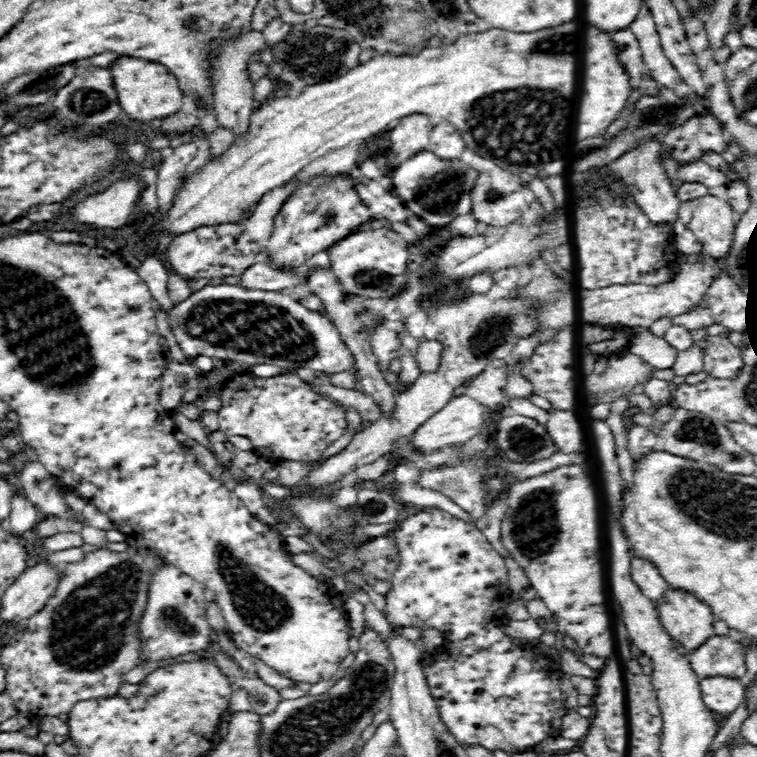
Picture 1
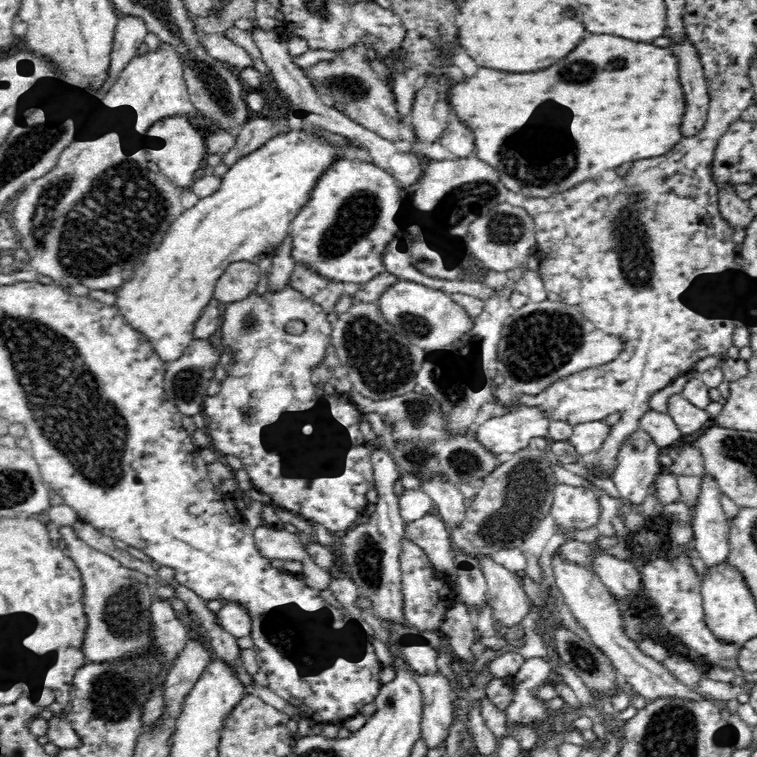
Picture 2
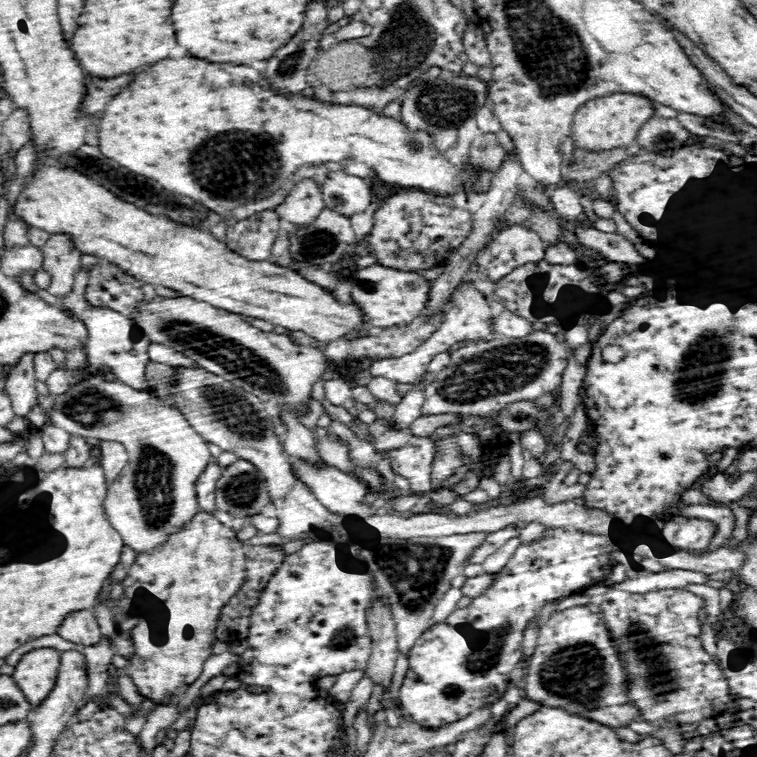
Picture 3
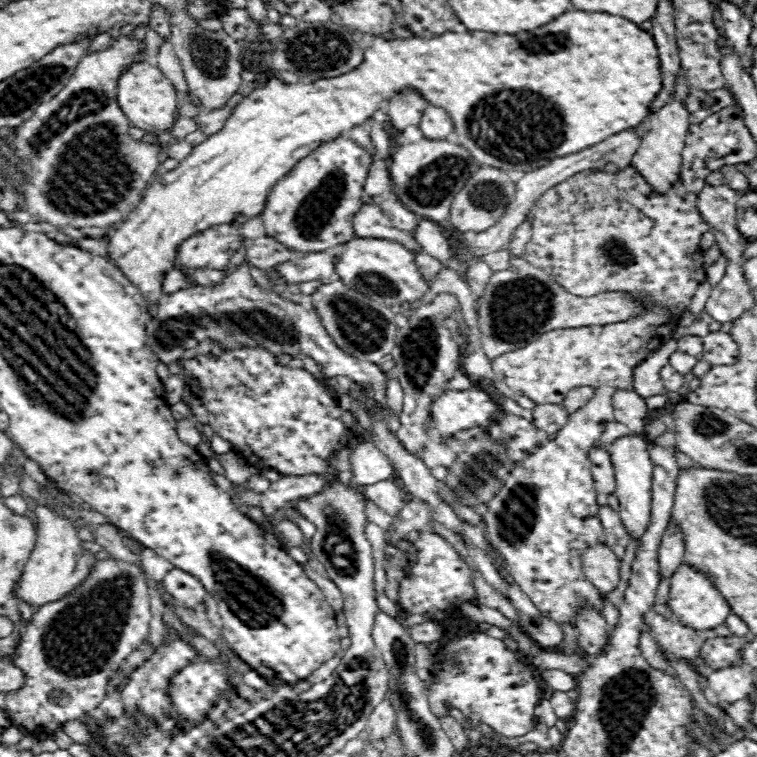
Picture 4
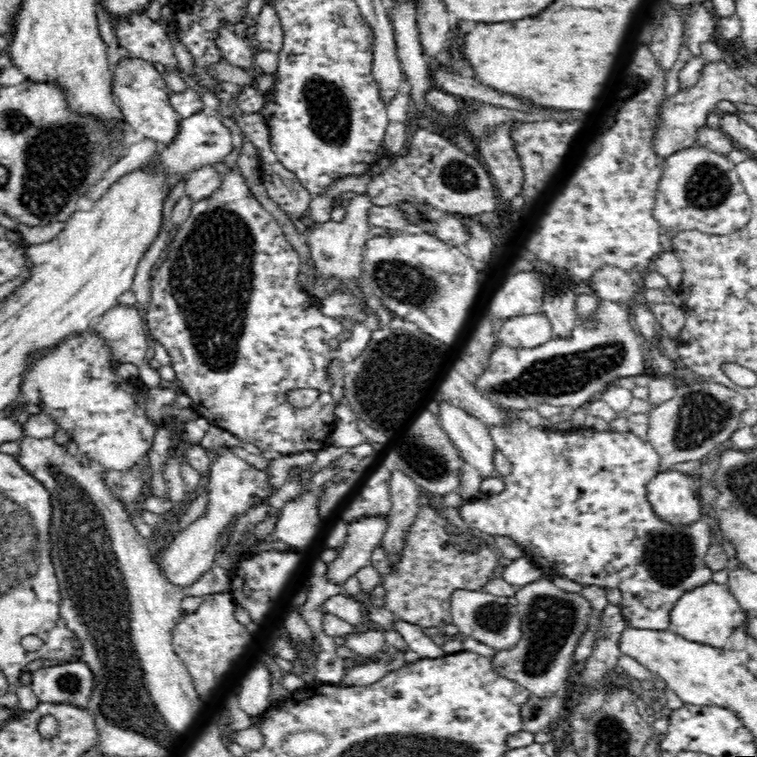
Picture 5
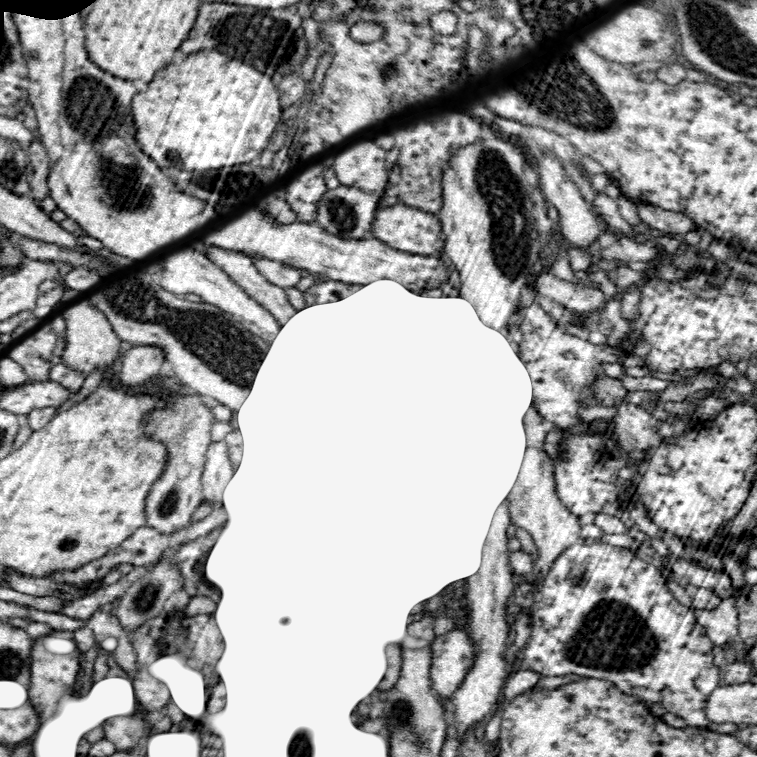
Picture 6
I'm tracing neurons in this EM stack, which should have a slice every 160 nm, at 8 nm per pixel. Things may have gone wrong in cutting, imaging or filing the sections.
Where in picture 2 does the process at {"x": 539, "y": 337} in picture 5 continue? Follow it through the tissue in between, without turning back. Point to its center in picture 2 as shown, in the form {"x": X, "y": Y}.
{"x": 589, "y": 437}

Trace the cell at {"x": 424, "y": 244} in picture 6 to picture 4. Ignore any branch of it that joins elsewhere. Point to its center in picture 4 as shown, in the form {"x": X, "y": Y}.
{"x": 383, "y": 270}

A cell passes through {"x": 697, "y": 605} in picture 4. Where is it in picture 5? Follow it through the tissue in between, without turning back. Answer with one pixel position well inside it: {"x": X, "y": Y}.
{"x": 673, "y": 496}

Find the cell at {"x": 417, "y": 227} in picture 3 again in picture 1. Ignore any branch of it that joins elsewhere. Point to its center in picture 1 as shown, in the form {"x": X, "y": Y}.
{"x": 385, "y": 206}

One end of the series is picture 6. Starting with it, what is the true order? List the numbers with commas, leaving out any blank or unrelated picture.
6, 3, 1, 4, 2, 5

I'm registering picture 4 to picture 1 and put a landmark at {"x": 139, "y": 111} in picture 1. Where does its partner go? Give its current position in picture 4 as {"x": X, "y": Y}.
{"x": 133, "y": 111}

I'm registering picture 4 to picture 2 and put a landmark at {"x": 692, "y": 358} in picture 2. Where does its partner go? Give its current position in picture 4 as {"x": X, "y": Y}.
{"x": 664, "y": 332}

